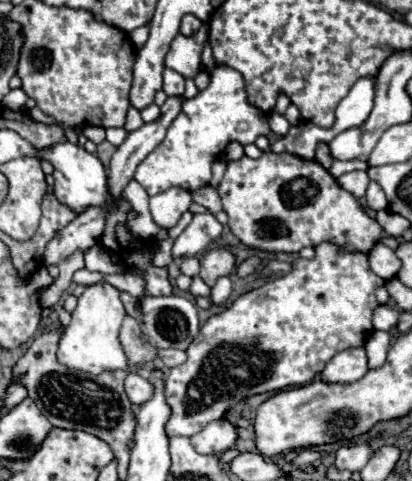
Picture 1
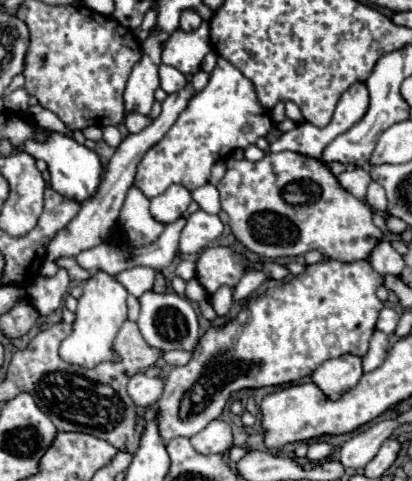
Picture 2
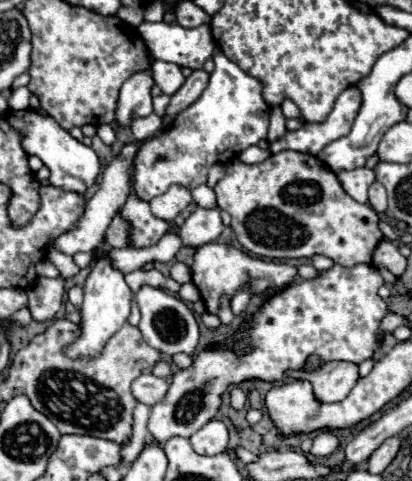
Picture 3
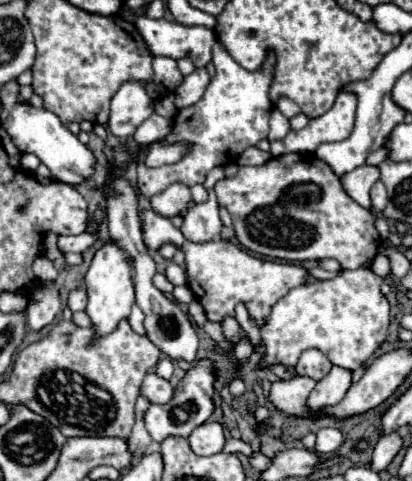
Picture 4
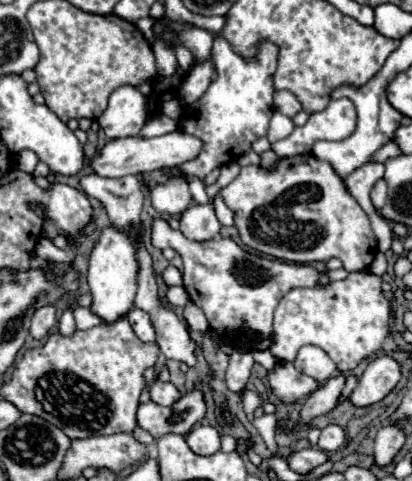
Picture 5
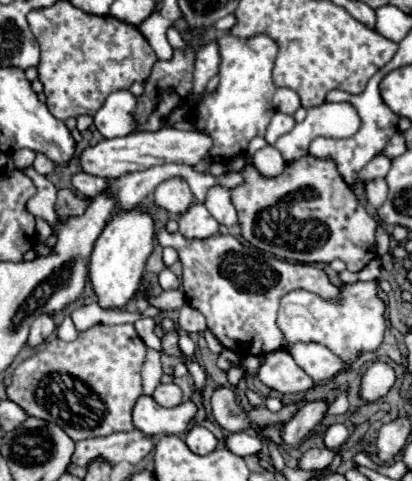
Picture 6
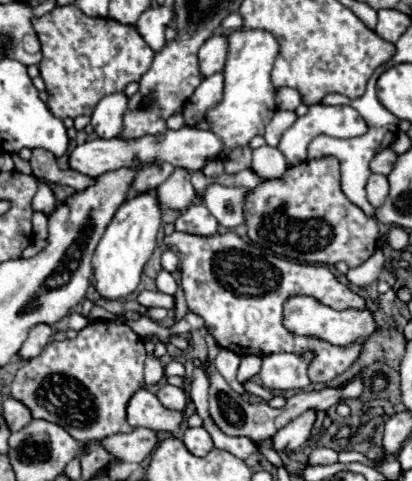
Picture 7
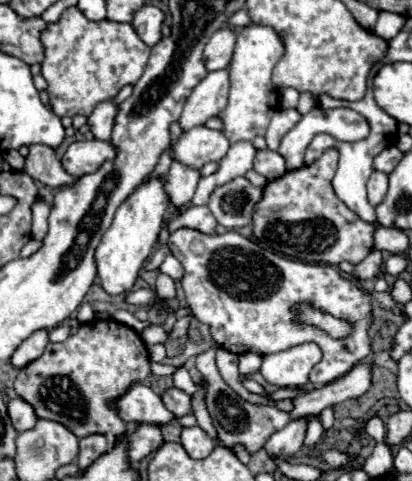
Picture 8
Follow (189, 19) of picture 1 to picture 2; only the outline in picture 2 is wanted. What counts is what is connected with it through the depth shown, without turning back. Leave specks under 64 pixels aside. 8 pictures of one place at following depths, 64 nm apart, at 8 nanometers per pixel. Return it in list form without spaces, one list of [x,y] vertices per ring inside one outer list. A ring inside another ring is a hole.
[[[184,10],[184,14],[180,16],[180,28],[184,28],[184,32],[192,32],[202,24],[202,18],[194,12],[194,10]]]

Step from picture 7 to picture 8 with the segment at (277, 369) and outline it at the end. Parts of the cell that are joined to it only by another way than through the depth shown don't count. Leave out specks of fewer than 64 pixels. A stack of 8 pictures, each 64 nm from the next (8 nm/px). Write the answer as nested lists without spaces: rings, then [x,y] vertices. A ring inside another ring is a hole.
[[[300,344],[262,360],[260,374],[268,384],[278,388],[302,388],[308,382],[310,370],[320,362],[322,352],[316,344]]]

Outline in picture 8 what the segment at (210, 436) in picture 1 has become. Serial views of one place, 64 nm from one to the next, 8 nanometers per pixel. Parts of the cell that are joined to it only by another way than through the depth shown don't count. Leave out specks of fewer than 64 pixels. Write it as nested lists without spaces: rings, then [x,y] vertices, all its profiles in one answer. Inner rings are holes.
[[[194,426],[194,428],[184,428],[182,430],[182,446],[186,448],[186,452],[192,456],[192,458],[206,458],[212,450],[214,450],[214,442],[212,438],[200,428],[200,426]]]

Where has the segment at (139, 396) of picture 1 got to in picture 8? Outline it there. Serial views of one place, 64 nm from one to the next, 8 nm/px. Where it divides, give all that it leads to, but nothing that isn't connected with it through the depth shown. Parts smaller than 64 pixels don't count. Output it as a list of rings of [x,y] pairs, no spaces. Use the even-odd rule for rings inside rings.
[[[178,388],[166,390],[166,392],[162,394],[162,402],[164,402],[164,406],[166,406],[170,412],[174,412],[176,416],[186,416],[186,414],[192,412],[192,400],[190,400],[190,396],[188,396],[186,392],[178,390]]]

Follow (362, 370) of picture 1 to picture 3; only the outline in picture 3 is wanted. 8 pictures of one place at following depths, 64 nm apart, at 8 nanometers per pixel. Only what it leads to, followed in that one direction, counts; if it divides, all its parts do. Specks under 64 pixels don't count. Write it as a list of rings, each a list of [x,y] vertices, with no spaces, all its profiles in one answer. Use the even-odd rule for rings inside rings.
[[[324,362],[312,372],[288,370],[287,378],[308,380],[314,386],[314,394],[320,402],[340,402],[358,382],[358,364],[348,362]]]

